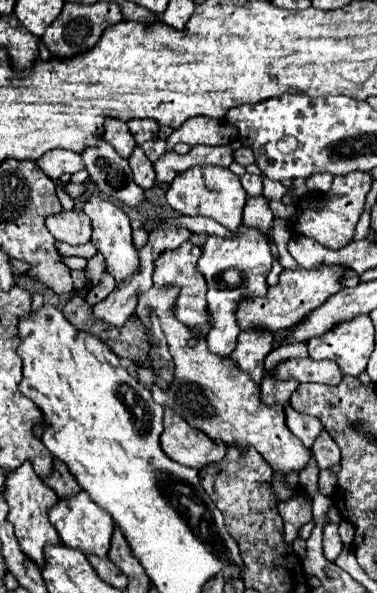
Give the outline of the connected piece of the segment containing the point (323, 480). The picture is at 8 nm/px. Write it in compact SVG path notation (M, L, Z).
M329 468L319 471L319 490L325 496L331 496L337 488L337 477Z

